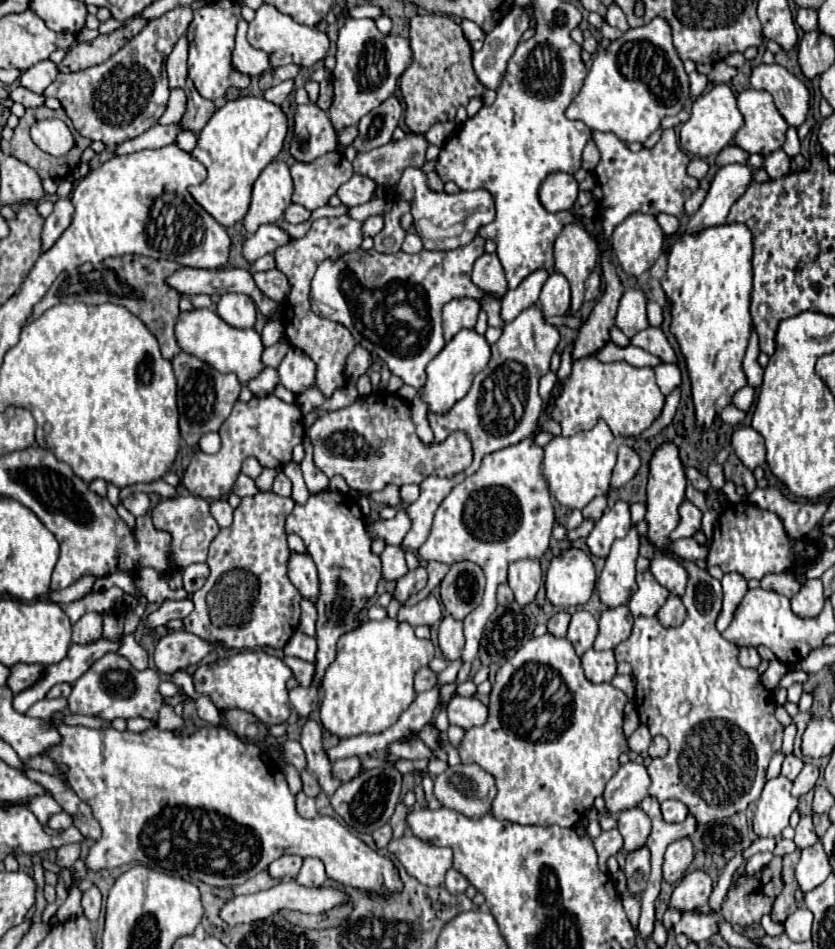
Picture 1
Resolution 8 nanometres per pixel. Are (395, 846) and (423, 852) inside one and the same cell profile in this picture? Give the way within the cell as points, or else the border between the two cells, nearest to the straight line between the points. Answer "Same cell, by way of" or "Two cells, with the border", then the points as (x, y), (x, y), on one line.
Same cell, by way of (397, 843)

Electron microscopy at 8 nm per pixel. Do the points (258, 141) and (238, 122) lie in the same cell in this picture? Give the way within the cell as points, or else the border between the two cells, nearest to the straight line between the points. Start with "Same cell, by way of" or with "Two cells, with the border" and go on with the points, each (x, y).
Same cell, by way of (245, 115)

